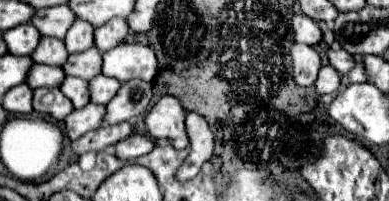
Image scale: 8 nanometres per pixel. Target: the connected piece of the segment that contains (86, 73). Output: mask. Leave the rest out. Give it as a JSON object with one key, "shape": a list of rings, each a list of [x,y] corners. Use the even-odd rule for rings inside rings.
{"shape":[[[91,47],[83,53],[69,55],[67,63],[63,65],[63,71],[67,75],[75,75],[89,81],[101,73],[101,53],[97,51],[97,47]]]}

